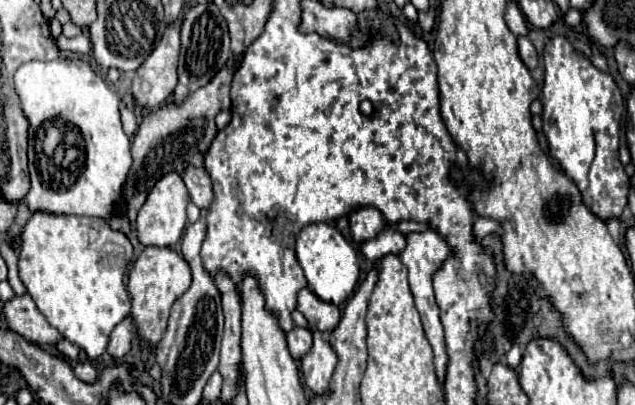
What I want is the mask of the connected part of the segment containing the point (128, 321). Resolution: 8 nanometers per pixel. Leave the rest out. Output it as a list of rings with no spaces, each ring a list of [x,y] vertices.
[[[124,317],[112,331],[110,341],[108,341],[108,353],[114,359],[122,359],[130,351],[130,341],[132,341],[132,317]]]

